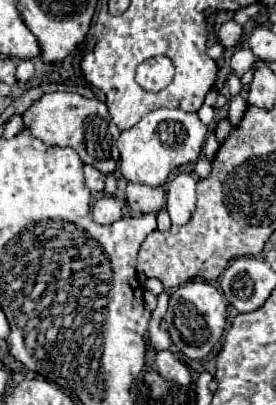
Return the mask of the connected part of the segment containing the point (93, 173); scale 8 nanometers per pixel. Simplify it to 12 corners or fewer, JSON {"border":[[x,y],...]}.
{"border":[[84,164],[86,186],[92,192],[104,190],[106,174]]}

